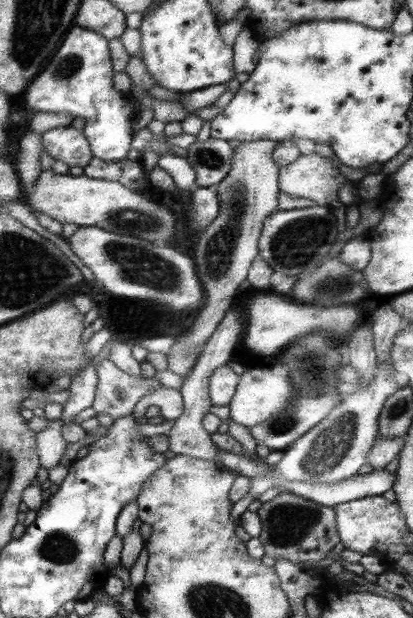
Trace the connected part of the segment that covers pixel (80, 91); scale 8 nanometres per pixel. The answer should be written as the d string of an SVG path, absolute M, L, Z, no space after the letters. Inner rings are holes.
M78 27L70 28L62 46L58 52L50 57L46 63L45 70L38 74L28 88L22 92L27 110L30 112L54 112L54 114L70 114L73 118L84 118L86 120L84 133L87 137L93 156L100 160L114 162L126 158L132 142L132 126L138 112L133 109L130 100L126 100L126 94L120 94L114 90L114 68L110 62L109 41L100 33L90 29Z

